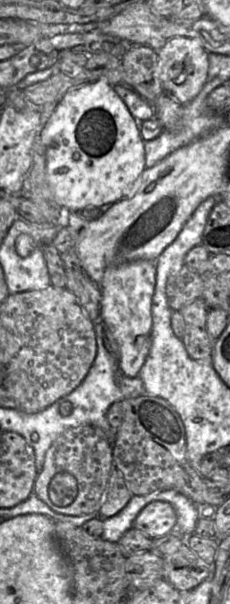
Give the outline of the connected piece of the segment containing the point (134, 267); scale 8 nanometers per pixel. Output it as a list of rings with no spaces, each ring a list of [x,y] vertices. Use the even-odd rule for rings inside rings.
[[[137,260],[108,267],[101,282],[100,321],[111,333],[119,352],[118,366],[127,377],[139,376],[149,354],[152,297],[156,283],[154,261]]]

